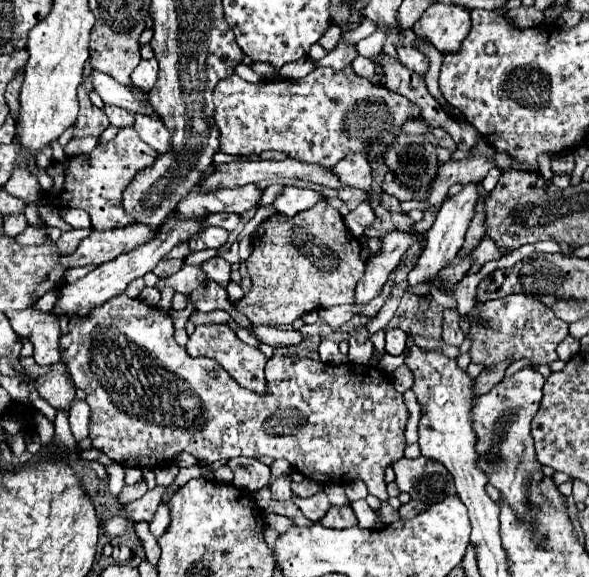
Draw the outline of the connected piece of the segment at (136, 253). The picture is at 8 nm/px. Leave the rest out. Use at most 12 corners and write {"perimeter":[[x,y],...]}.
{"perimeter":[[200,221],[162,223],[156,241],[64,285],[56,317],[88,317],[150,273]]}

